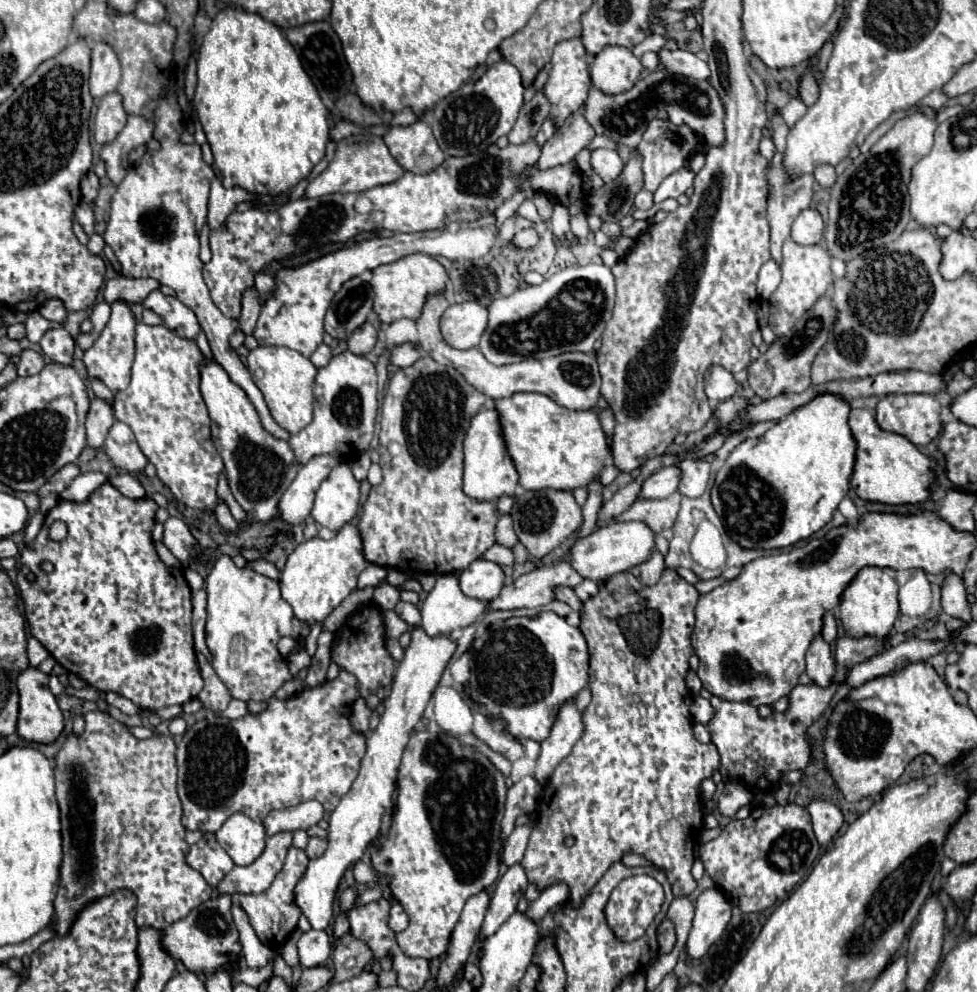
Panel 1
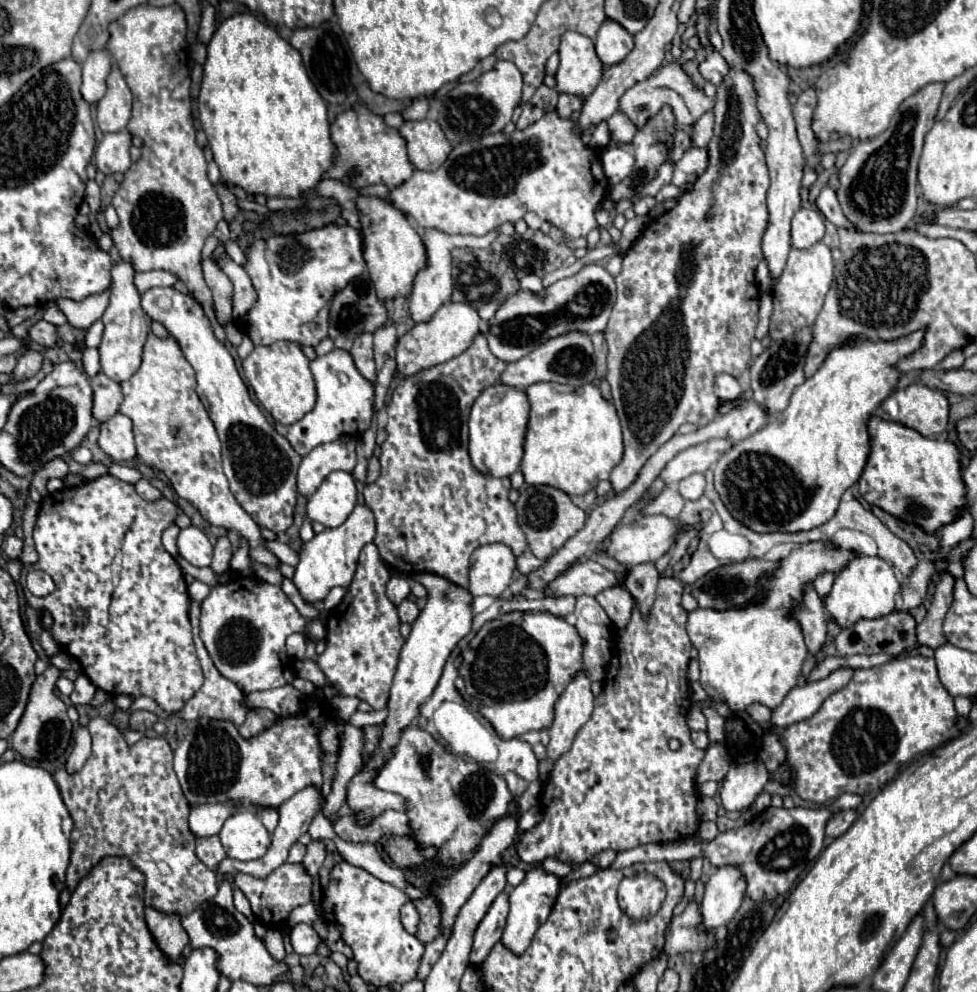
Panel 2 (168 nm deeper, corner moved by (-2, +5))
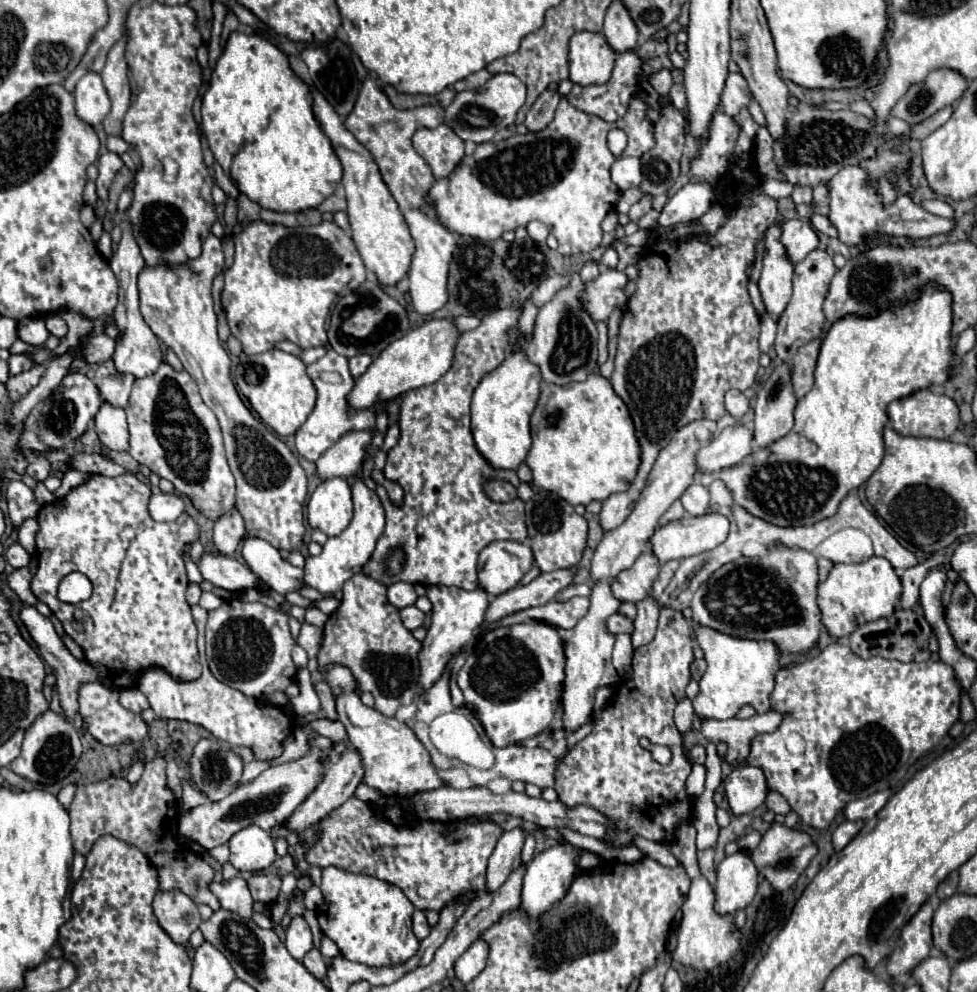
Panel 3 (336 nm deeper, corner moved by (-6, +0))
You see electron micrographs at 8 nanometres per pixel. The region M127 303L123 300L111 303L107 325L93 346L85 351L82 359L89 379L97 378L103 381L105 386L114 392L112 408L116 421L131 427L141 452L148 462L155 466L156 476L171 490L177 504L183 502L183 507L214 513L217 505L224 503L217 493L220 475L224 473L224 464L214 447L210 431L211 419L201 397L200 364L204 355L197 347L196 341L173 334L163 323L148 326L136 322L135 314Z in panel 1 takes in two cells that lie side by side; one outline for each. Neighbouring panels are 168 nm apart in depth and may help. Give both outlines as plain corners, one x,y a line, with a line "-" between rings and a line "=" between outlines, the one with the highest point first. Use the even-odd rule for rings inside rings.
116,300
111,303
111,313
107,325
103,328
93,346
86,350
83,362
87,368
89,379
97,378
104,382
111,392
120,392
129,386
132,376
132,365
136,353
136,322
135,314
128,302
=
137,323
135,343
136,353
129,386
114,393
112,408
116,421
131,427
141,452
148,462
155,466
156,476
171,490
177,504
183,502
183,507
214,513
217,505
224,503
217,493
220,475
224,473
224,464
214,447
210,431
211,419
201,397
200,364
204,355
197,347
196,341
173,334
163,323
157,326

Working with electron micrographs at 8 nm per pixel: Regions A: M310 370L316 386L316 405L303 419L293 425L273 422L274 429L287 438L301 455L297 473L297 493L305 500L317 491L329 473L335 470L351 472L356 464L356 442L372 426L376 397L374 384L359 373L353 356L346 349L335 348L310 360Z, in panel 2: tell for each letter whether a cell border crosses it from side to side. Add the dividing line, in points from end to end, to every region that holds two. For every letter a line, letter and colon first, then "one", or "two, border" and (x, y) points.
A: two, border (356, 441), (353, 437), (346, 435), (329, 442), (323, 442), (312, 448), (302, 458)

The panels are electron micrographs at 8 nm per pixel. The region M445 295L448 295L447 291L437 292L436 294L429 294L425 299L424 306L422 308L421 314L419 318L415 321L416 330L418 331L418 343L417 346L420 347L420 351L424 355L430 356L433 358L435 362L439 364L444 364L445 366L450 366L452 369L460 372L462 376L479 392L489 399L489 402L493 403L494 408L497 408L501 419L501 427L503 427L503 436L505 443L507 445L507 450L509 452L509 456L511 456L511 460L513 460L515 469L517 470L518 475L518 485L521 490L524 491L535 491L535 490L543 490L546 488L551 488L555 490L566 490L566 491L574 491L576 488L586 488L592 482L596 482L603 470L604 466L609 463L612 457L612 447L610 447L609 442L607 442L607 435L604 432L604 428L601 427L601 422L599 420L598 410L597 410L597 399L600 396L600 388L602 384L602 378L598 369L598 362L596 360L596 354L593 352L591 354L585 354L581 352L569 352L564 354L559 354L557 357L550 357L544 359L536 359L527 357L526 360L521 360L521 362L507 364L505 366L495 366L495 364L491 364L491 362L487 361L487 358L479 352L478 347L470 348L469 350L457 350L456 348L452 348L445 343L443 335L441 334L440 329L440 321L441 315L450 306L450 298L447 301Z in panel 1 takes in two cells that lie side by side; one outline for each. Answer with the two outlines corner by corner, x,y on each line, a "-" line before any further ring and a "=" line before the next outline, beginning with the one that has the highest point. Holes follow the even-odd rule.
447,291
429,294
425,299
419,318
415,321
418,331
418,343
420,351
430,356
435,362
450,366
460,372
462,376
479,392
489,399
489,402
509,398
519,392
537,392
549,396
560,406
571,410
597,409
597,399
600,396
602,378
598,369
596,354
581,352
569,352
559,354
557,357
536,359
527,357
521,362
495,366
487,361
487,358
479,352
478,347
469,350
457,350
445,343
441,334
441,315
450,306
450,298
447,301
=
519,392
509,398
492,402
497,408
503,427
503,436
511,460
518,475
521,490
535,491
551,488
555,490
574,491
586,488
596,482
604,466
612,457
612,447
607,442
607,435
601,427
598,410
571,410
560,406
555,400
537,392

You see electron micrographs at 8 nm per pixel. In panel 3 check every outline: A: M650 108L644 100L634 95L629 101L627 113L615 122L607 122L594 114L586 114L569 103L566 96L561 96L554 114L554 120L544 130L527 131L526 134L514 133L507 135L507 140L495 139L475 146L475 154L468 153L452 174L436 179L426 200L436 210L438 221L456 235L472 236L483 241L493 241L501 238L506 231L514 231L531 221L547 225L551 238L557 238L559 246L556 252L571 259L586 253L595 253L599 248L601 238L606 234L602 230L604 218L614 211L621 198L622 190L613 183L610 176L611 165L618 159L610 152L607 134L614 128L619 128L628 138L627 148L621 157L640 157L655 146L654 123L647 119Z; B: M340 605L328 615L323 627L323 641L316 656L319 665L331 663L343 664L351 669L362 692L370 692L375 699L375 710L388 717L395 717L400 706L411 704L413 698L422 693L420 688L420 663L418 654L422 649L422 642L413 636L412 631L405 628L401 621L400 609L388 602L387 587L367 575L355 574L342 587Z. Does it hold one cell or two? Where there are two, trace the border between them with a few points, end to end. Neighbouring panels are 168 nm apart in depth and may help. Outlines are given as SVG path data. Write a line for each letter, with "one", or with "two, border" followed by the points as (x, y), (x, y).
A: one
B: one

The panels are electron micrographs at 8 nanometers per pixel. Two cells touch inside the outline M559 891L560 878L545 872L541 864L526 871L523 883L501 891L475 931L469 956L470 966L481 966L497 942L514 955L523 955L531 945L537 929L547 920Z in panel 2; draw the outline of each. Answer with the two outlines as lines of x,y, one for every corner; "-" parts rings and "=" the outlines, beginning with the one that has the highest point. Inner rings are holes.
542,865
532,866
525,873
523,883
512,886
509,889
509,904
510,909
505,924
500,943
514,953
514,955
523,955
527,951
535,932
551,912
551,908
556,901
560,891
560,878
549,874
542,869
=
506,889
493,900
493,904
475,931
469,956
470,966
481,966
481,963
487,960
491,949
500,942
509,909
509,889

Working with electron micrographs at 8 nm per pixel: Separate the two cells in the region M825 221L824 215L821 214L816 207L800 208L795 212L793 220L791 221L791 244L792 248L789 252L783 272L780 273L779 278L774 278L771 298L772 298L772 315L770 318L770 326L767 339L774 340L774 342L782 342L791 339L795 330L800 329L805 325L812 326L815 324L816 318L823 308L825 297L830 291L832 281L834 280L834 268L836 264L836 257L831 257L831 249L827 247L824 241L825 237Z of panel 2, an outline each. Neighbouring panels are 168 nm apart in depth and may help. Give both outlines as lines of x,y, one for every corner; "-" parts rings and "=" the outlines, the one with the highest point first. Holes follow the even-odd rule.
816,207
800,208
791,221
792,247
807,249
818,241
824,241
825,225
828,227
824,215
=
818,241
807,249
791,248
783,272
779,278
774,278
770,293
772,315
767,339
774,342
787,341
791,339
795,330
815,324
834,280
836,257
831,257
831,249
825,244
825,241

